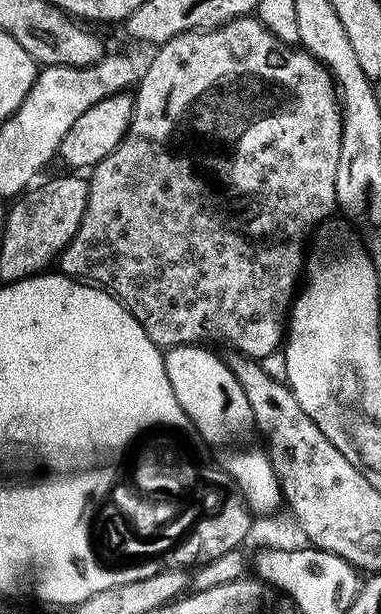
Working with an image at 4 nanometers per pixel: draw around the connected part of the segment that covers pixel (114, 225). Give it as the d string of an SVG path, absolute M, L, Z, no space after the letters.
M256 16L234 18L213 30L190 30L187 34L177 34L155 50L158 51L154 59L137 79L134 111L124 140L120 140L117 148L108 152L108 156L104 156L104 160L97 162L89 171L88 208L84 208L84 220L80 220L76 236L72 236L61 252L61 273L67 278L76 278L79 282L88 282L107 290L160 348L193 346L205 343L205 338L215 338L230 346L226 348L231 351L260 360L283 345L296 287L304 274L308 243L323 225L321 222L330 213L335 213L338 204L336 164L340 162L342 108L334 80L329 70L307 50L295 48L272 36L272 32L268 32Z

